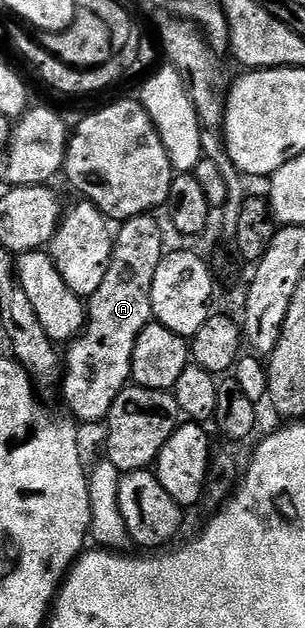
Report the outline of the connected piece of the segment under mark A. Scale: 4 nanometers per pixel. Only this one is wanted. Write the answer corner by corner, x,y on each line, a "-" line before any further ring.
147,214
120,224
113,237
114,260
104,274
104,282
100,282
100,290
89,296
86,304
86,327
69,341
70,349
65,349
61,391
66,392
66,400
79,421
105,421
112,402
131,383
132,350
140,330
152,323
152,278
156,278
156,266
164,255
162,228
156,217

